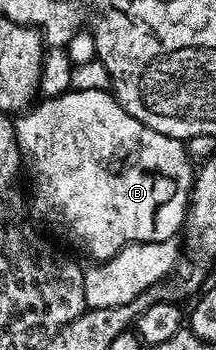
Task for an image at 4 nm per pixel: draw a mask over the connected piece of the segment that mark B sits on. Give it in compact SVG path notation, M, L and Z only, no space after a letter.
M79 90L64 92L62 96L50 96L34 103L28 110L22 111L16 117L17 148L21 151L24 167L27 169L27 180L33 183L31 192L31 212L34 217L46 220L49 224L62 224L79 243L85 247L94 261L109 260L115 253L127 244L150 244L172 240L182 231L185 223L185 213L189 210L189 197L193 191L193 177L195 175L194 161L189 158L188 147L182 141L171 138L167 134L159 134L151 130L143 122L139 122L117 101L117 97L108 91Z

